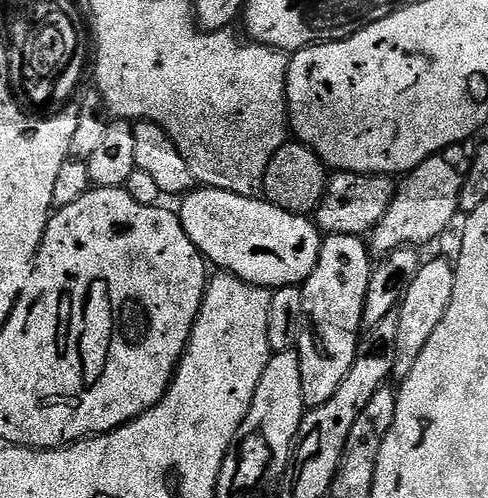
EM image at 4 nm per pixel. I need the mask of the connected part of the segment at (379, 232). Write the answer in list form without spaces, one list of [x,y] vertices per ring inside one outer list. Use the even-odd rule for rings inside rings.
[[[442,154],[428,158],[397,185],[392,206],[388,206],[388,212],[368,236],[368,247],[375,257],[387,256],[397,248],[430,244],[453,222],[454,216],[459,215],[458,203],[464,176],[446,158]]]

